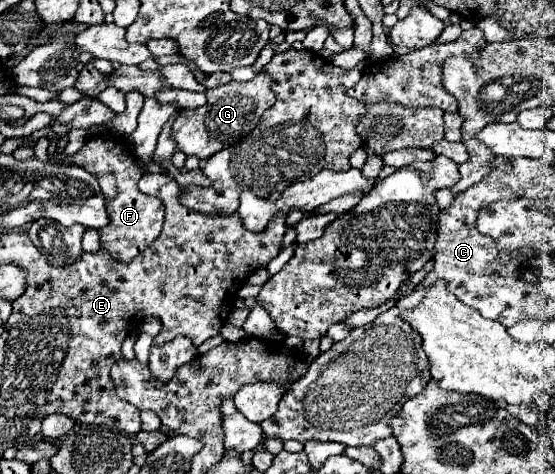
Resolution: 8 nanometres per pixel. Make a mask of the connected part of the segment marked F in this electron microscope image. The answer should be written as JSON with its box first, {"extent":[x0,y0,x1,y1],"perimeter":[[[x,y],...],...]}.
{"extent":[49,135,165,263],"perimeter":[[[93,135],[85,141],[85,145],[75,155],[63,155],[63,157],[49,155],[49,161],[59,163],[59,165],[67,163],[67,165],[83,167],[85,171],[89,171],[95,177],[113,173],[117,193],[111,201],[107,201],[109,223],[103,229],[99,229],[99,243],[115,261],[123,261],[123,263],[131,261],[131,257],[135,257],[137,253],[147,249],[159,237],[161,225],[165,221],[163,203],[157,197],[149,197],[139,191],[137,183],[139,183],[143,171],[139,169],[137,157],[121,141],[115,141],[113,135]]]}

